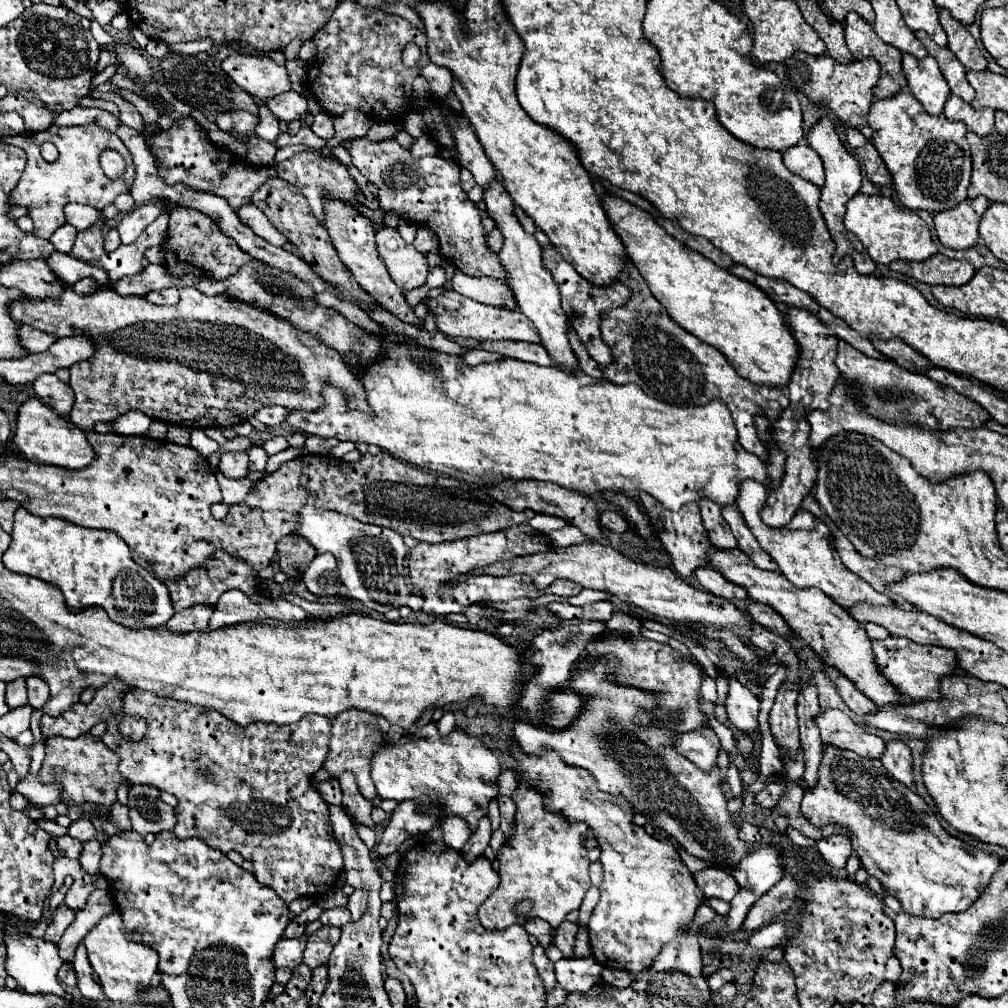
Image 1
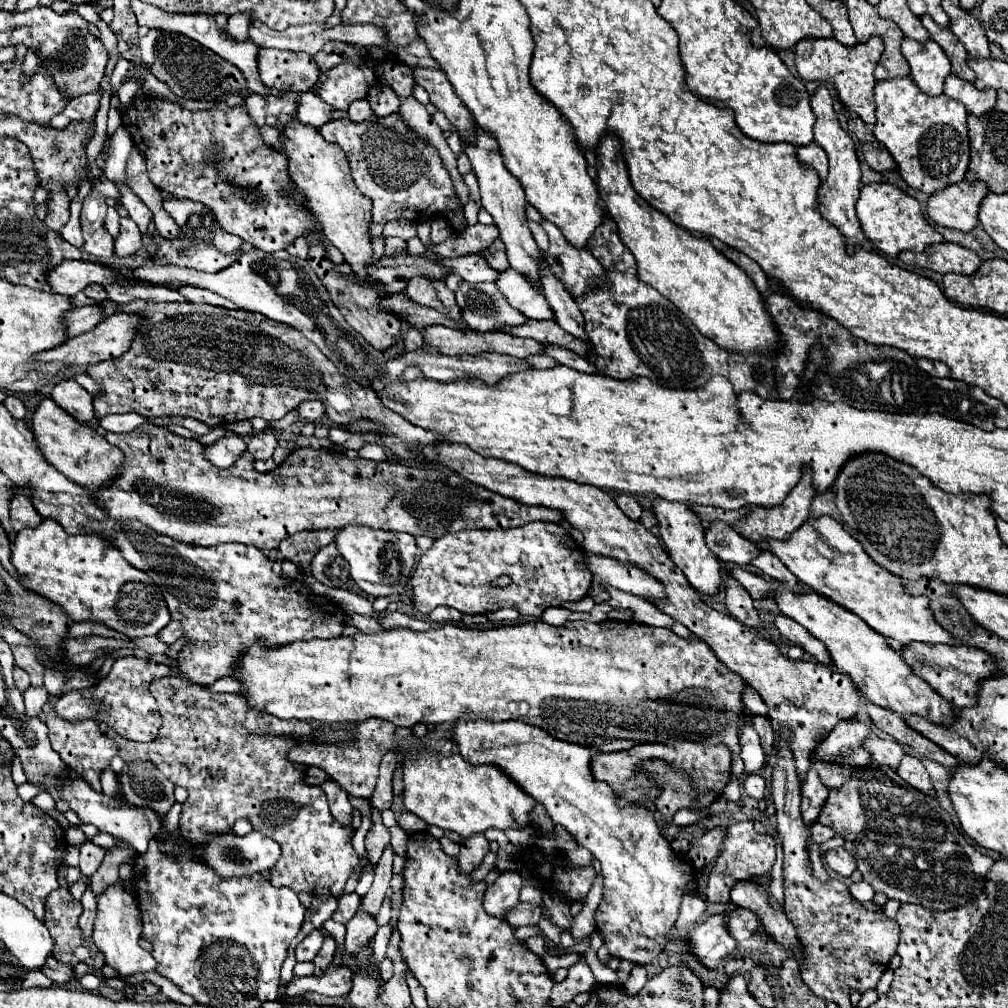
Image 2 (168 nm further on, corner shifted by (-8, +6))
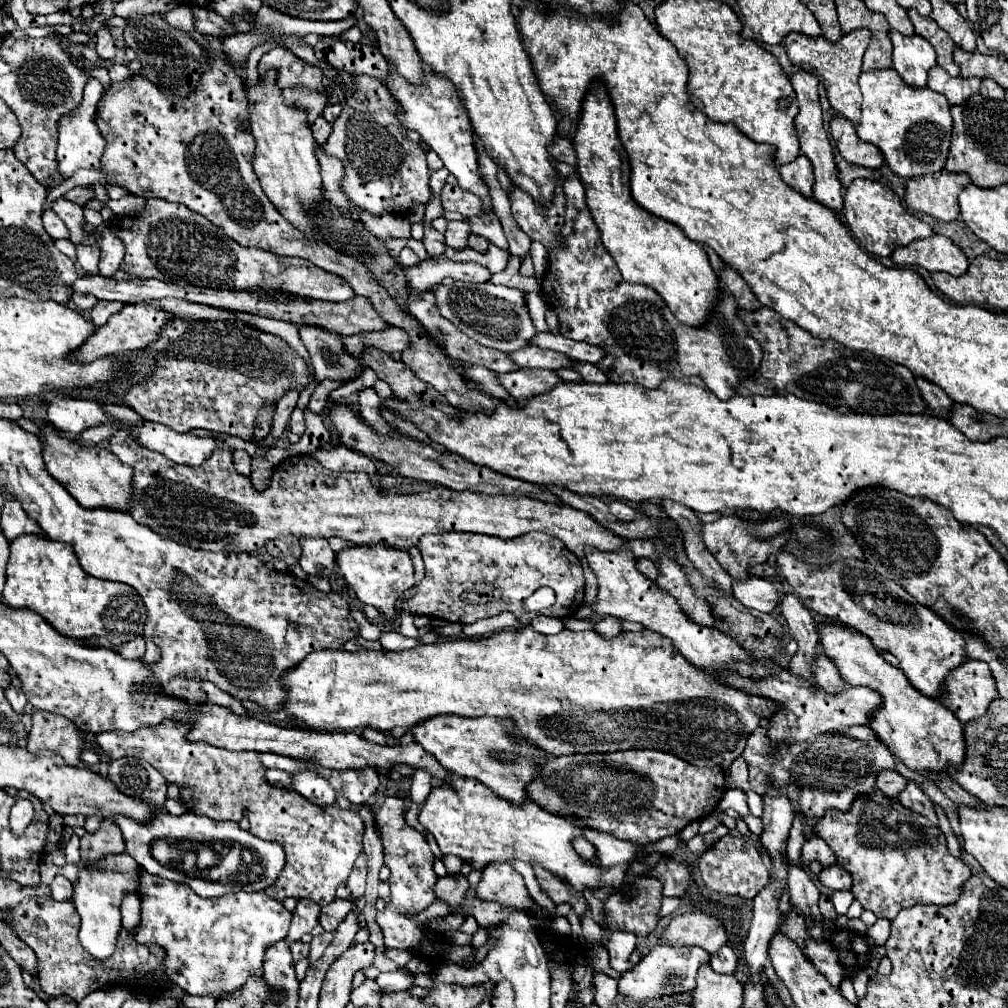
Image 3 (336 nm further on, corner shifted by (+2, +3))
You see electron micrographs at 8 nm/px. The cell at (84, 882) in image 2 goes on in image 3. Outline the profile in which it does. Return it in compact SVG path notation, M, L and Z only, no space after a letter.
M55 876L53 882L51 882L51 896L53 900L69 900L71 898L71 890L73 890L73 884L63 878L63 876Z

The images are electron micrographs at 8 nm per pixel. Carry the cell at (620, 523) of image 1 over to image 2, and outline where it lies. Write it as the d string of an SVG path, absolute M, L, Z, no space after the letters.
M619 495L619 497L615 499L615 503L619 505L619 509L621 509L629 519L639 521L639 517L641 517L641 505L639 505L631 495Z

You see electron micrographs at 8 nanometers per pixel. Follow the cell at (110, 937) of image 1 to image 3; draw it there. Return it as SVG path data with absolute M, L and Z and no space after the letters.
M75 834L69 838L69 842L65 844L63 850L65 850L65 860L79 866L79 878L73 882L73 896L71 896L75 908L77 908L77 914L81 916L79 940L89 954L93 954L99 960L105 960L115 952L115 944L117 944L117 936L119 936L119 928L121 928L121 910L119 910L121 900L125 894L137 892L139 864L135 864L135 860L133 860L133 870L131 870L131 862L127 860L129 854L121 852L121 854L99 860L97 868L87 868L81 862L79 838Z

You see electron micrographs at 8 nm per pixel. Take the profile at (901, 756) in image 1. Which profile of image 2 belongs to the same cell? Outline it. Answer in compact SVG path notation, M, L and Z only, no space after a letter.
M909 753L903 755L897 773L899 773L899 777L901 777L907 785L917 787L917 789L923 791L923 793L929 793L929 795L931 795L931 793L935 791L933 785L931 785L929 773L927 773L927 769L923 767L923 763L921 763L917 757L909 755Z

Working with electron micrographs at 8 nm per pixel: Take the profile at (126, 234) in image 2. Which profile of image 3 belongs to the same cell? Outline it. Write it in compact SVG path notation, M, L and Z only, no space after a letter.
M101 224L97 228L97 242L101 248L101 260L99 260L99 274L105 278L111 278L123 260L125 248L123 242L115 236L115 228L109 228L107 224Z

